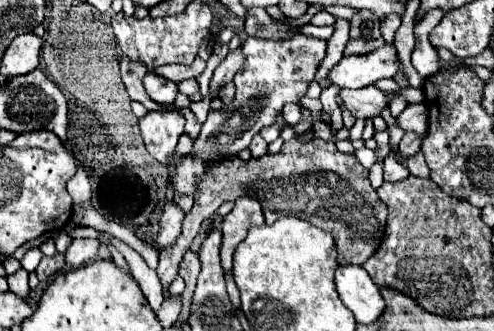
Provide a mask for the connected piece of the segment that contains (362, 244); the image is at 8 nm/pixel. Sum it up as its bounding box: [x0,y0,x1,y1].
[156,137,388,297]

